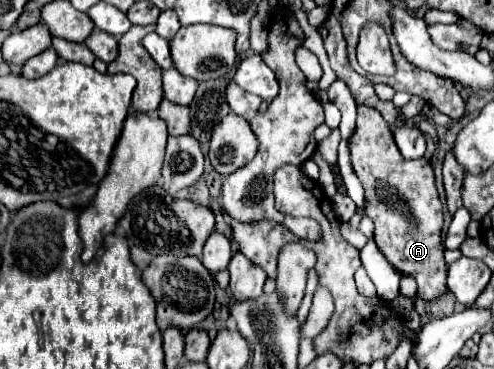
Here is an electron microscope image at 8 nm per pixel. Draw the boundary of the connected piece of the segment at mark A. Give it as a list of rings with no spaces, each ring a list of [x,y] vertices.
[[[369,106],[357,108],[357,130],[349,138],[351,164],[365,188],[365,214],[375,222],[375,242],[383,256],[403,274],[417,280],[417,296],[433,300],[447,290],[443,262],[443,212],[435,188],[435,174],[427,158],[405,160],[397,154],[393,130],[381,114]]]

